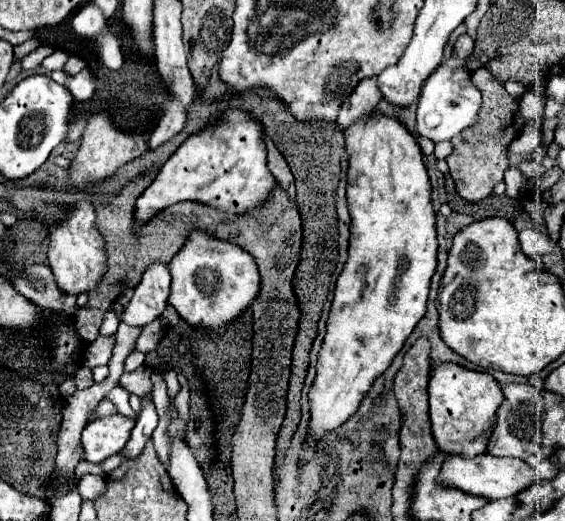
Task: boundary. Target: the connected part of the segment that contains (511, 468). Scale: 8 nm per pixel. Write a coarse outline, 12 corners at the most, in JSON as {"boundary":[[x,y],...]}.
{"boundary":[[448,456],[444,486],[510,498],[538,474],[518,458]]}

